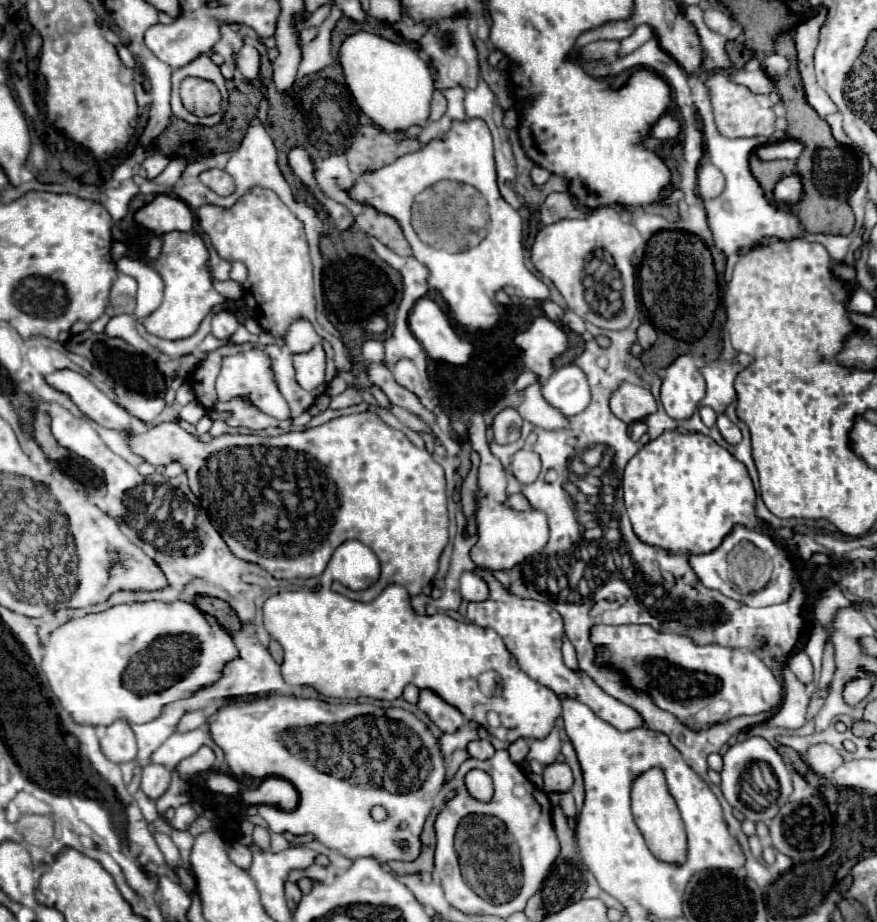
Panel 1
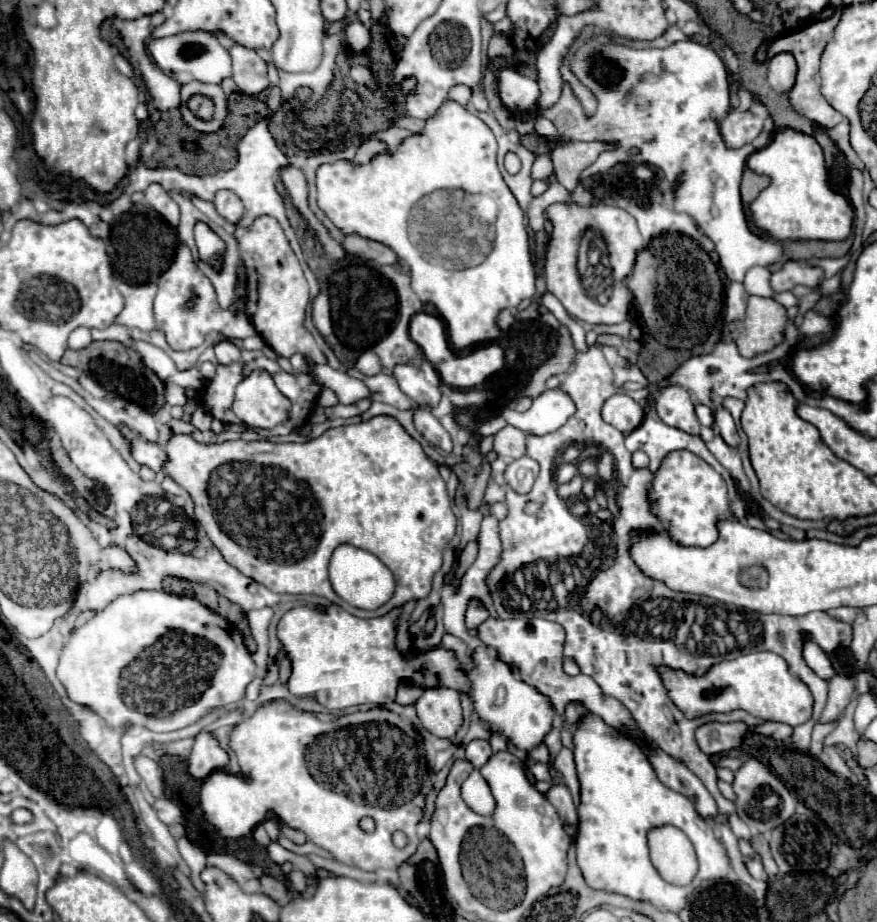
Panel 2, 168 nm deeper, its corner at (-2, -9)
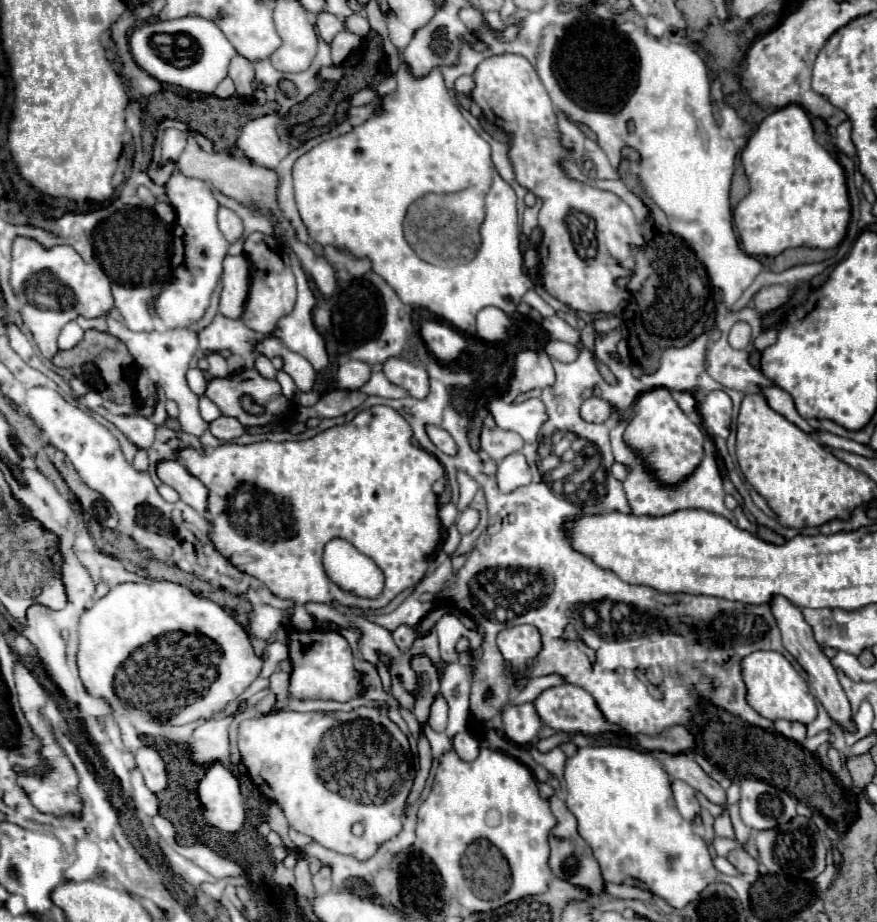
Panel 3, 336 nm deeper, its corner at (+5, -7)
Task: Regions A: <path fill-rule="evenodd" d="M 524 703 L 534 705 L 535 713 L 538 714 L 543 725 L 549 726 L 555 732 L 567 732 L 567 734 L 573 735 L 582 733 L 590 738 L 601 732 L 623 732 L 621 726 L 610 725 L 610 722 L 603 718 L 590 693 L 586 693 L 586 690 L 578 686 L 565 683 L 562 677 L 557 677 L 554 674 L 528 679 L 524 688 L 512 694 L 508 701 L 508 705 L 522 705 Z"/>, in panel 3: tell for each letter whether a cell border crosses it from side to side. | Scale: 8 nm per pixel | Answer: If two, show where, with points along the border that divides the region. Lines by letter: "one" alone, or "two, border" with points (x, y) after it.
A: two, border (564, 683), (560, 682), (557, 685), (548, 686), (530, 702)

